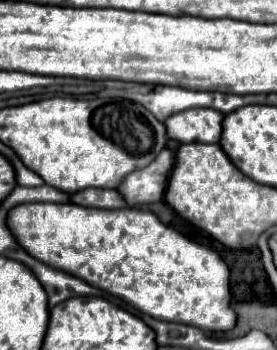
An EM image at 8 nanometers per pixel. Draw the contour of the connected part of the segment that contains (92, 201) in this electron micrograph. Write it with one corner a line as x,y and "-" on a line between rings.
83,189
81,193
73,193
71,201
77,205
89,205
99,209
125,207
125,199
117,193
117,189

